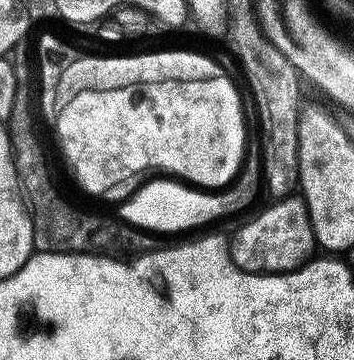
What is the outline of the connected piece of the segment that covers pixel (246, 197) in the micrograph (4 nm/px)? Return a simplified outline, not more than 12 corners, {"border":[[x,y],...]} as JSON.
{"border":[[247,150],[238,178],[211,195],[151,178],[121,204],[121,222],[188,231],[238,215],[262,191]]}

